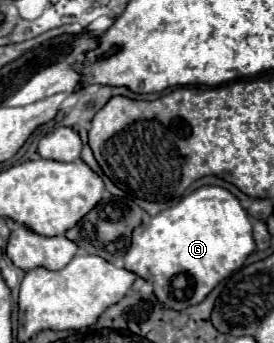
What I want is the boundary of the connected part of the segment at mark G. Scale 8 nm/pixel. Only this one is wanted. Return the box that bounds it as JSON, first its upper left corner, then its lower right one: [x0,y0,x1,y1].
[125,186,255,312]

